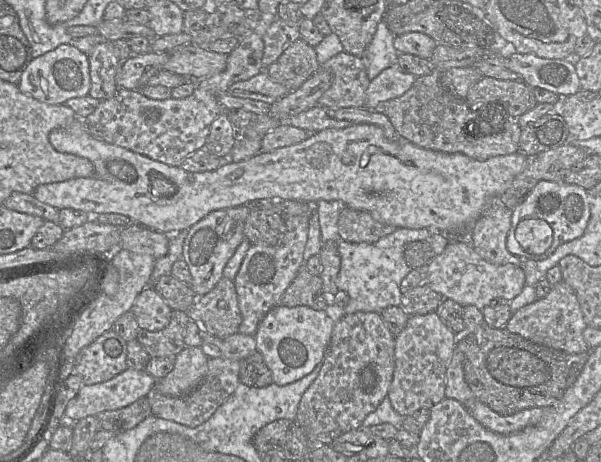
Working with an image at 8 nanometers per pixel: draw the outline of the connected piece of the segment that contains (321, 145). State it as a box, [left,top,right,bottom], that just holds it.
[32,120,528,241]

